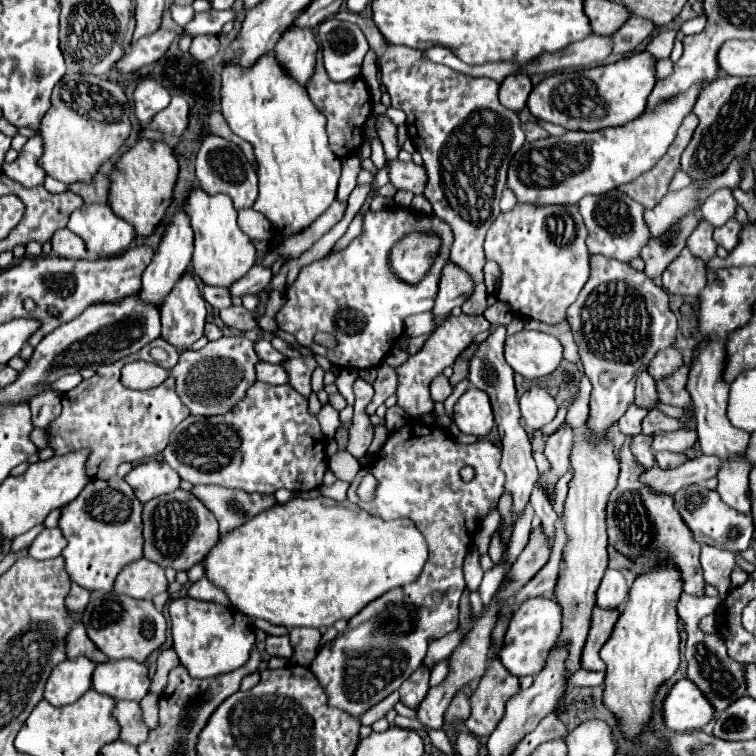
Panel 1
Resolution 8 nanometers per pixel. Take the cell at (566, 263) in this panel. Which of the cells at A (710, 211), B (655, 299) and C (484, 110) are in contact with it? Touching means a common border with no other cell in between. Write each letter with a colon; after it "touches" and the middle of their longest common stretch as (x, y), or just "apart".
A: apart
B: touches (581, 289)
C: touches (486, 234)

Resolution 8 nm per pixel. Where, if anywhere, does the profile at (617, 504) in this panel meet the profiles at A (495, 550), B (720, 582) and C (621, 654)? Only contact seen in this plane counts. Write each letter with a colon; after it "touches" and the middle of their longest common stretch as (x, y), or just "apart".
A: apart
B: touches (701, 565)
C: touches (675, 566)

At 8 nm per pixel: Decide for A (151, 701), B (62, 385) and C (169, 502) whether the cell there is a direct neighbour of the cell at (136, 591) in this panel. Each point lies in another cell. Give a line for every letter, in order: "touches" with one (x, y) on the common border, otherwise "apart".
A: apart
B: apart
C: touches (154, 561)

